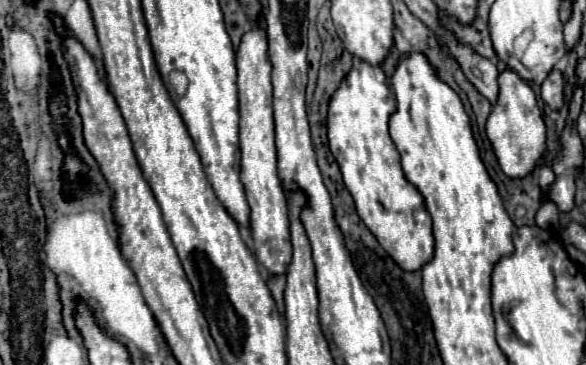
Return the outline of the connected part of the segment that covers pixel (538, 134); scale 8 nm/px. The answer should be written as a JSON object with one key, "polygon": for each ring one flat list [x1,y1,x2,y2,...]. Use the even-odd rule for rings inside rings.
{"polygon":[[504,69,498,75,498,87,500,87,500,95,498,95,498,103,494,105,488,117,486,135,494,147,502,171,508,177,516,179,528,175,536,167,542,153,546,151,546,125,536,105,534,91,528,87,524,79,518,77,518,73,514,73,512,69]]}

